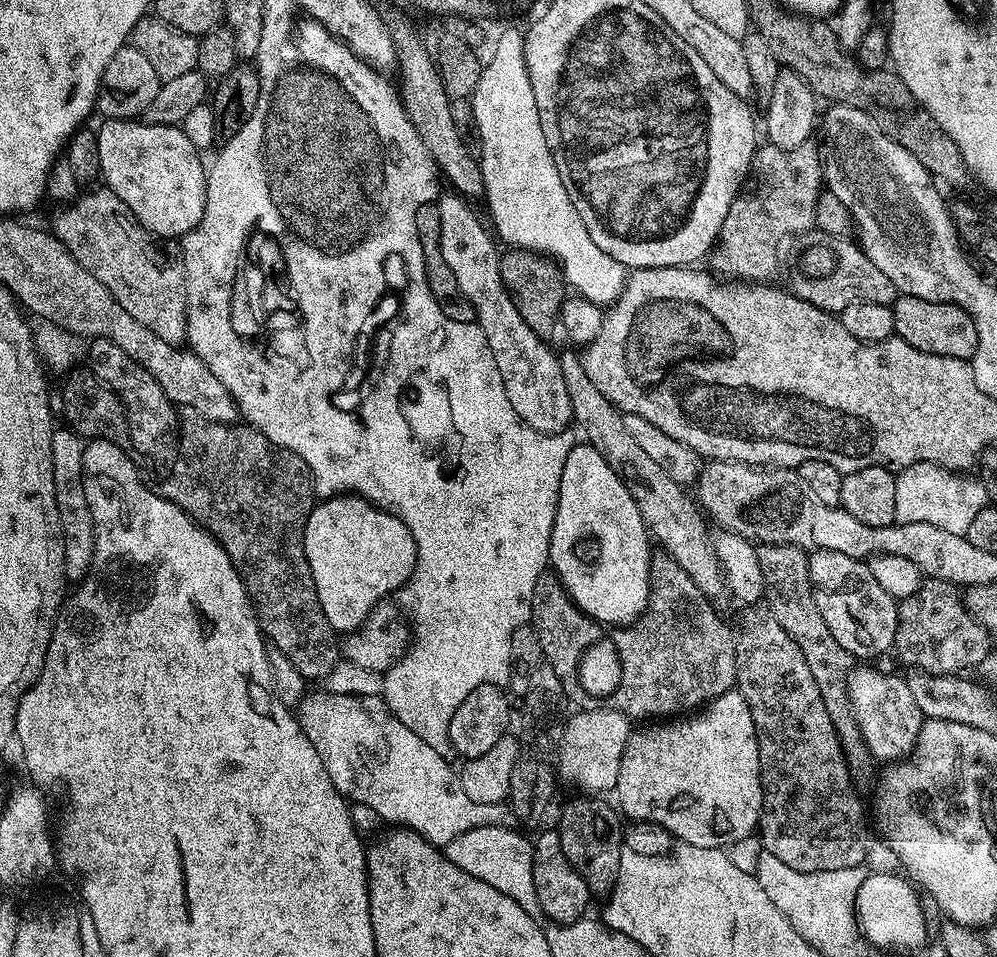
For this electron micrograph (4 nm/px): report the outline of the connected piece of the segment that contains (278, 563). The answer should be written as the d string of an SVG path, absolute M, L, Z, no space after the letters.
M193 408L183 409L178 420L178 432L178 455L174 463L184 470L180 484L188 488L188 494L184 494L184 505L180 508L188 513L188 506L194 500L192 519L224 547L234 562L248 597L252 599L256 619L260 621L260 630L267 643L275 651L286 654L286 658L290 658L305 677L327 677L338 663L338 648L332 645L334 633L322 610L322 602L318 602L318 590L314 590L314 578L304 553L304 523L314 507L312 476L306 462L290 449L270 442L266 434L247 423L222 424Z

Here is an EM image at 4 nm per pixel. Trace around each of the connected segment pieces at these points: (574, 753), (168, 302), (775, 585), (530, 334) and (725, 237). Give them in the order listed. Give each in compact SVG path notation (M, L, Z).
M596 708L593 712L576 712L568 720L568 725L562 728L559 733L560 740L560 772L558 768L558 776L565 780L568 784L573 784L576 788L581 788L584 794L608 794L615 789L618 782L618 770L622 766L622 754L626 750L626 742L628 737L632 735L634 728L630 726L629 717L623 712L615 710L607 710Z
M100 186L97 192L88 192L77 204L72 204L56 220L54 234L64 244L68 252L75 256L76 261L130 314L133 318L138 318L146 330L154 330L158 338L166 342L180 346L189 339L188 337L188 283L186 282L186 270L184 269L184 254L181 245L175 239L155 236L146 226L134 218L130 206L122 202L118 197L109 192L107 187Z
M768 542L763 547L759 549L760 565L767 591L776 599L775 619L794 638L794 642L798 642L811 673L822 690L826 706L832 719L836 721L836 732L840 735L853 781L868 780L872 776L874 757L868 751L868 743L860 736L858 722L854 718L849 718L846 681L853 671L854 658L849 652L842 650L838 642L834 642L834 634L830 634L830 626L826 626L826 618L822 618L822 610L818 610L818 602L814 602L808 565L809 553L803 548L797 548L795 544Z
M451 194L441 195L438 200L440 217L442 218L442 238L440 239L440 249L442 258L446 266L454 273L454 278L458 282L458 290L466 294L466 298L471 305L476 305L476 311L480 313L480 320L483 320L484 329L487 329L488 340L491 341L492 350L499 361L500 370L503 373L503 383L507 385L506 398L510 398L510 406L514 406L514 414L526 426L532 427L540 432L560 432L567 429L573 423L572 406L570 404L570 394L566 394L566 378L562 378L559 355L548 349L549 341L538 335L530 326L526 326L526 318L518 310L516 301L512 299L508 288L502 282L500 273L501 253L496 252L497 241L493 233L472 213L469 204L461 195Z
M767 142L761 143L757 147L756 152L752 156L752 167L748 173L746 181L746 187L741 191L740 195L736 197L736 201L730 206L730 210L726 214L726 222L722 222L722 230L720 231L720 238L718 241L718 247L711 253L710 261L712 260L711 267L713 269L720 268L725 264L730 271L733 272L733 277L739 278L744 282L768 282L772 279L771 276L776 272L776 247L779 246L780 240L784 240L787 236L792 236L795 232L804 232L809 227L810 229L816 223L816 203L820 197L822 189L825 187L824 183L824 166L822 163L821 153L818 151L817 145L809 142L798 146L797 148L780 148L777 144L770 144Z

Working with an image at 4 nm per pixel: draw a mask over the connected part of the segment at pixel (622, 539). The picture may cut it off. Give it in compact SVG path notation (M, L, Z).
M575 443L562 466L556 520L546 556L573 604L589 620L597 625L631 626L643 617L654 571L648 540L648 526L623 478L592 444Z

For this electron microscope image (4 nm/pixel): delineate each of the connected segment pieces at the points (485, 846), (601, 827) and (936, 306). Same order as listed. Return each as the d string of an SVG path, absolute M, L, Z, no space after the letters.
M478 826L478 830L466 830L466 834L455 836L450 843L443 845L442 851L450 862L454 862L454 866L466 870L466 874L470 874L482 882L487 882L489 886L494 886L494 890L502 890L502 894L506 894L506 898L514 898L514 902L518 902L518 906L522 906L522 910L526 910L526 914L539 917L541 915L540 903L534 890L534 874L532 873L533 841L527 840L522 833L515 832L514 829L515 827L512 826L502 828Z
M580 798L572 800L560 812L560 845L562 854L566 854L566 862L582 874L589 893L611 893L616 885L620 869L620 854L622 851L622 824L616 817L617 809L607 804L604 798Z
M897 295L891 309L894 314L895 335L910 342L910 346L918 350L966 361L971 361L972 355L978 350L978 330L974 318L957 304L930 302L926 298Z

